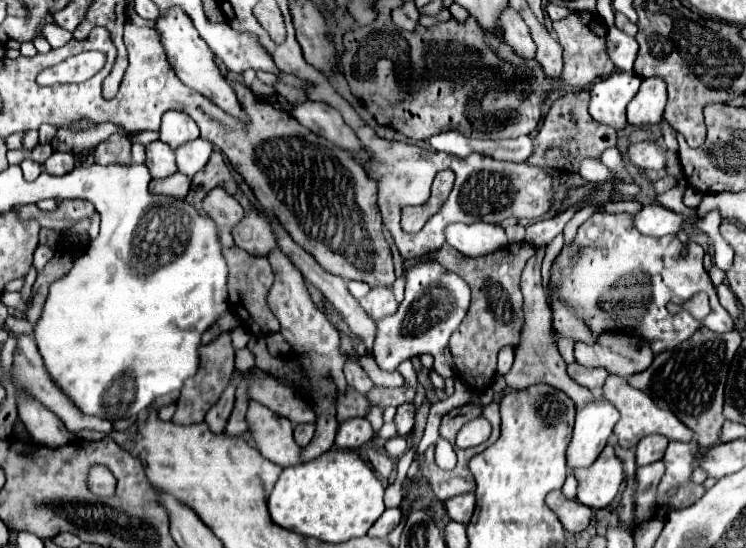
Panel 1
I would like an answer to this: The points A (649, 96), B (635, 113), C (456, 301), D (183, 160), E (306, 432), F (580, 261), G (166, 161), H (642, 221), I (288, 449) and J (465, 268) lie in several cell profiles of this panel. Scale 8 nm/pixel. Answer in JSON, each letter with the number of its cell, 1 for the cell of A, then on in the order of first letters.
{"A":1,"B":1,"C":2,"D":3,"E":4,"F":5,"G":6,"H":7,"I":8,"J":9}

